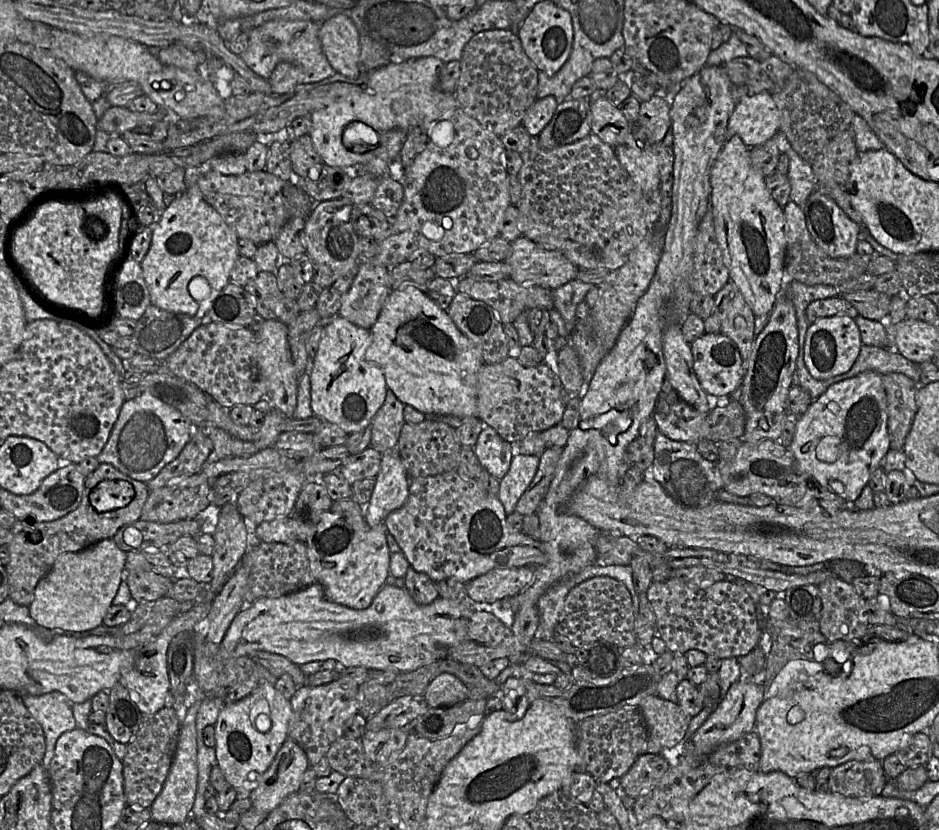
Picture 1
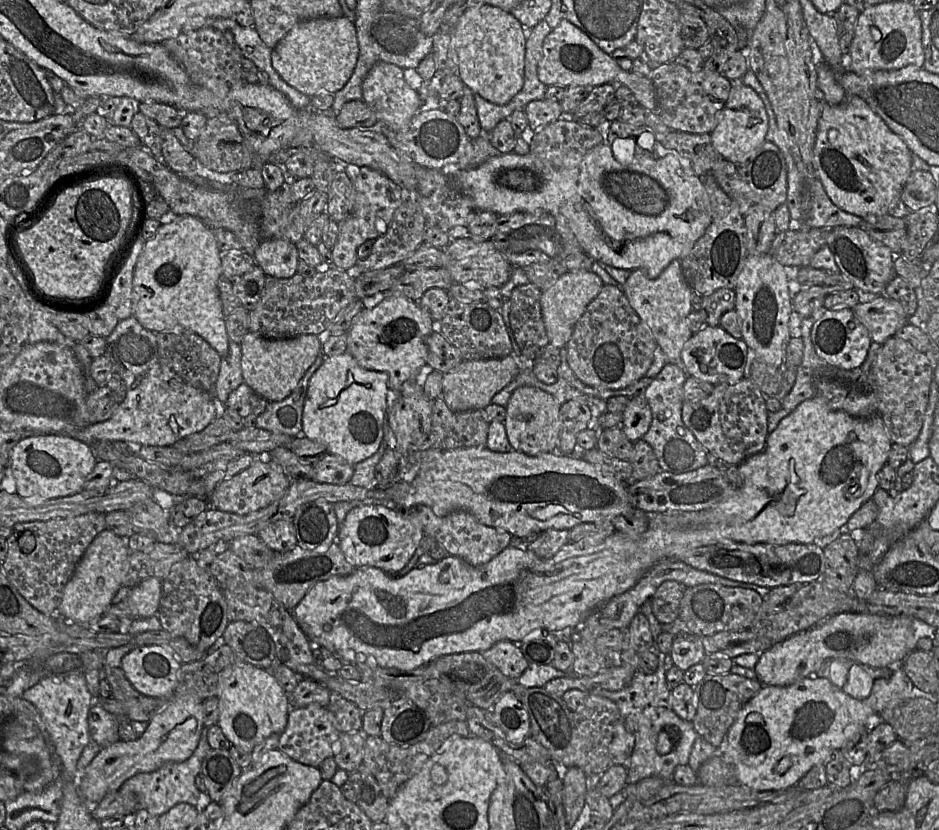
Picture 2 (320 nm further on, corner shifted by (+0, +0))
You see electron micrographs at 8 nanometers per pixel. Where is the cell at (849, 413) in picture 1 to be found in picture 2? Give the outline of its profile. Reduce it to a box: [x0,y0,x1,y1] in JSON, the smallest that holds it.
[291,395,892,671]

